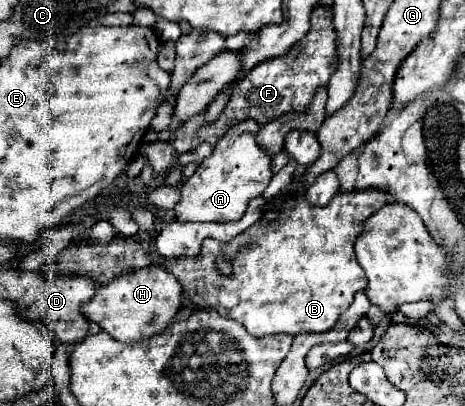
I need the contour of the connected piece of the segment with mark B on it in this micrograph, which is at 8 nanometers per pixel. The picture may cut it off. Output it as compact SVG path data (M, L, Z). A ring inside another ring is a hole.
M377 189L349 193L341 191L325 207L313 207L303 193L295 193L283 201L283 207L279 211L265 209L259 223L249 227L237 239L229 243L205 239L201 255L193 259L165 259L163 267L169 269L179 279L183 291L199 309L215 309L223 317L245 325L251 335L257 337L269 333L297 335L299 331L323 333L337 323L339 315L351 305L353 295L365 289L367 277L355 259L353 245L357 237L363 233L365 219L371 217L375 211L379 211L383 205L387 205L387 195L385 191ZM217 259L233 261L231 277L217 273L215 269Z

